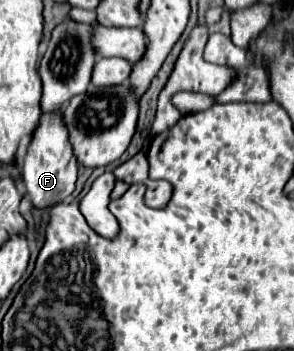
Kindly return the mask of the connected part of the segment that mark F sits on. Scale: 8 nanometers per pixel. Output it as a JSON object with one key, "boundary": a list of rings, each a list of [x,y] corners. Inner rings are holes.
{"boundary":[[[61,110],[43,112],[39,118],[39,126],[35,128],[23,158],[23,182],[25,182],[27,194],[33,200],[33,206],[45,208],[69,198],[75,190],[77,170],[79,170],[79,164],[77,164],[77,158],[73,156],[73,148],[63,124]]]}

